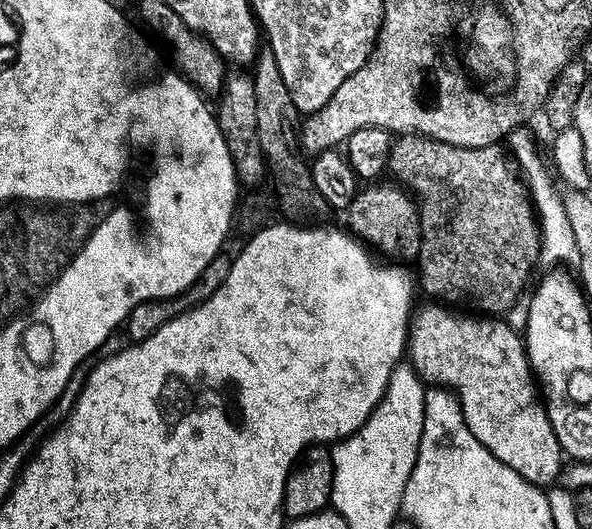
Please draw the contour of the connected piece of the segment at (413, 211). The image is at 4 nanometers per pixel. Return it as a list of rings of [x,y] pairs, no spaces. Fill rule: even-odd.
[[[381,181],[379,184],[368,186],[357,193],[356,198],[348,206],[346,217],[347,229],[355,237],[369,247],[377,246],[388,254],[406,253],[415,255],[420,249],[420,212],[418,203],[403,185],[393,184],[391,181]],[[396,185],[396,186],[391,186]]]

